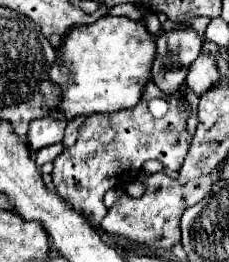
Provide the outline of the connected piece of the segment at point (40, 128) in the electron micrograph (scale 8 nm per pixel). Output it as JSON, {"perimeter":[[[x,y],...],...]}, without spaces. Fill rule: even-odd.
{"perimeter":[[[43,117],[43,119],[31,121],[29,133],[27,133],[29,151],[37,153],[39,149],[43,149],[47,145],[61,143],[65,127],[67,127],[67,123],[63,123],[63,127],[59,127],[59,123],[55,123],[55,119],[51,119],[51,117]]]}

